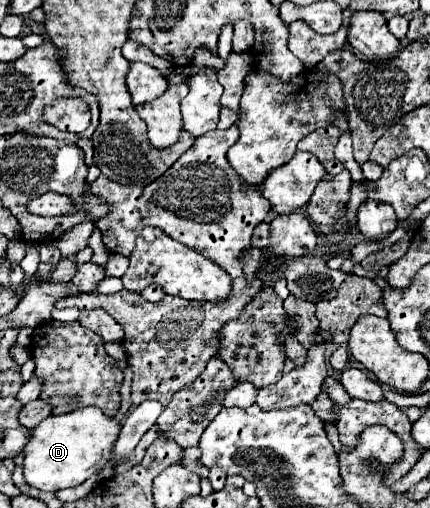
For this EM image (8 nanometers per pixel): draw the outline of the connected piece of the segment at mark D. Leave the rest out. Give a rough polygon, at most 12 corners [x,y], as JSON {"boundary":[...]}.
{"boundary":[[96,406],[48,416],[24,478],[58,492],[98,474],[120,422]]}

